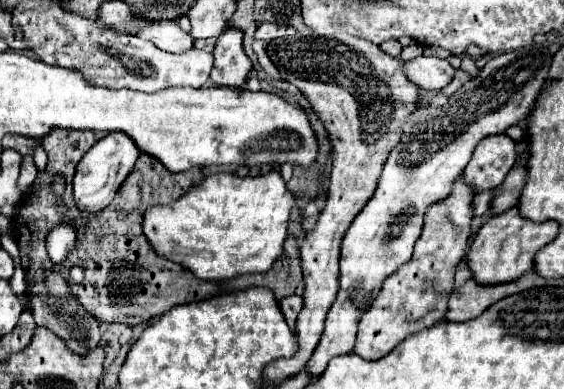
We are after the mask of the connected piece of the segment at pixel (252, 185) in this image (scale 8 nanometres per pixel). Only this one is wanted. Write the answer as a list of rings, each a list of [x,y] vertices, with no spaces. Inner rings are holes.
[[[279,169],[260,177],[216,173],[170,205],[150,207],[142,219],[142,233],[156,255],[180,263],[202,281],[266,273],[282,253],[292,205],[294,195],[286,189]]]

